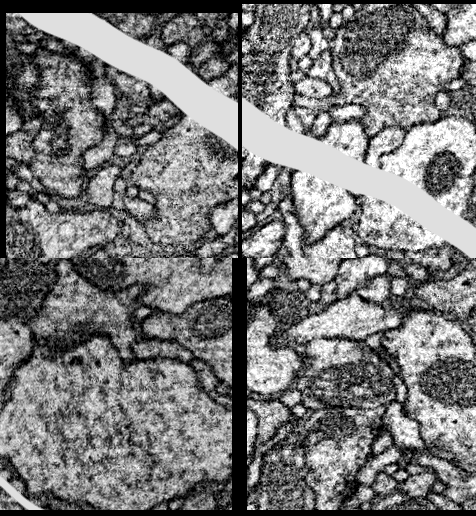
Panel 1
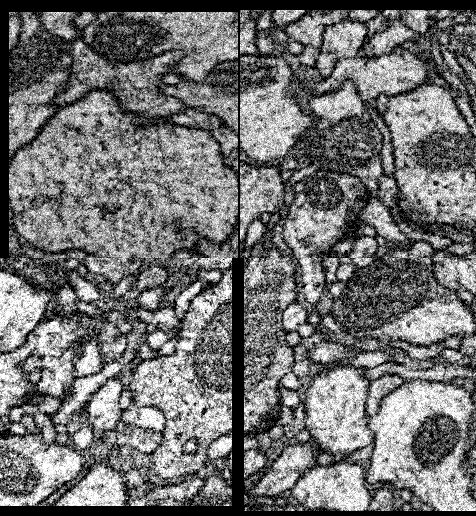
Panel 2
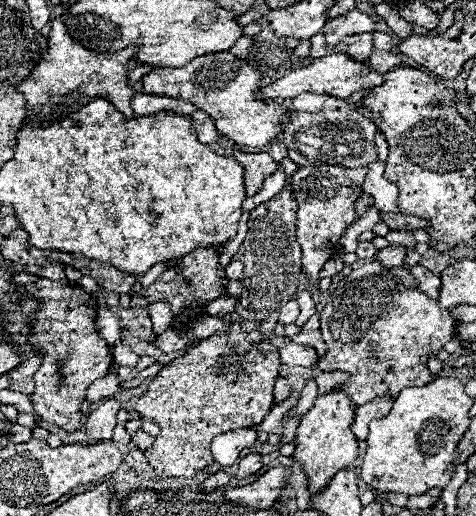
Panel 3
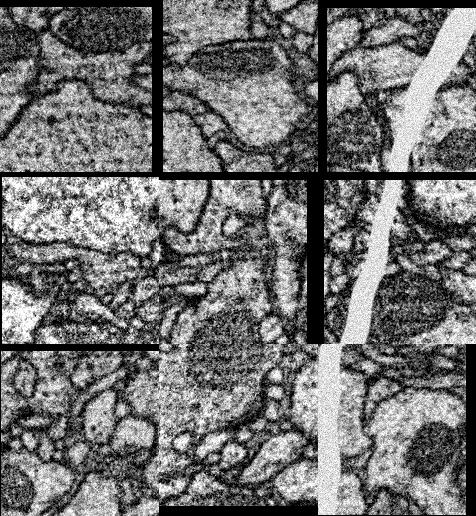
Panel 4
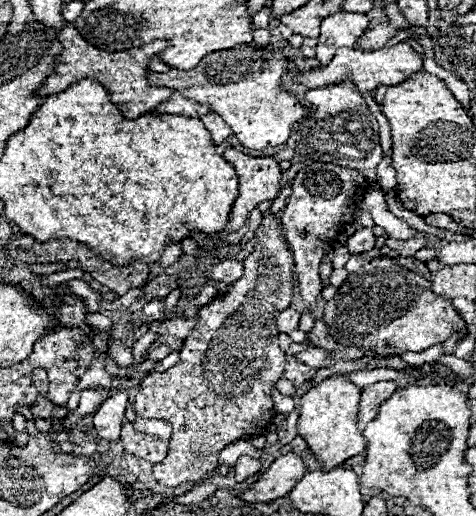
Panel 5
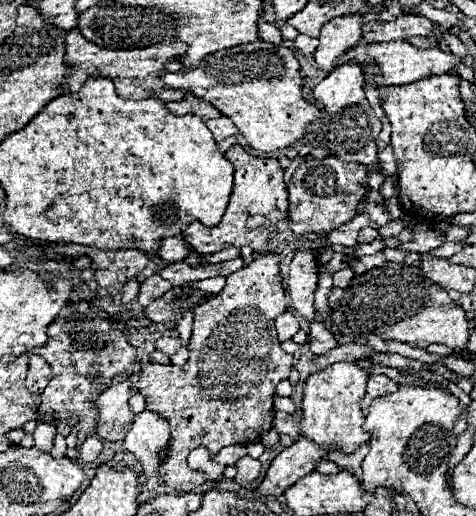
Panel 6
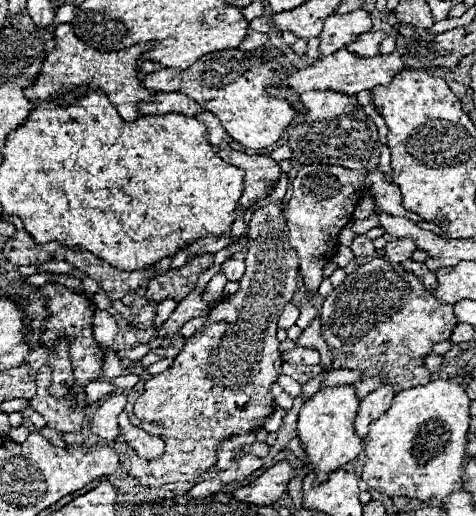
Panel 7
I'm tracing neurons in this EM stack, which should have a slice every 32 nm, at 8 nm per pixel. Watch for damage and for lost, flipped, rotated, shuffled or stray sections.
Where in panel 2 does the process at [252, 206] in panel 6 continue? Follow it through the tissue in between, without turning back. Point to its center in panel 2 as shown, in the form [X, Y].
[261, 191]

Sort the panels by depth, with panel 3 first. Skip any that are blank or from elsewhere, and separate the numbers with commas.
3, 1, 7, 5, 2, 4, 6

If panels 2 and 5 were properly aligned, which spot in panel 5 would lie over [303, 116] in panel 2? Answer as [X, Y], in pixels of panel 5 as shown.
[302, 106]

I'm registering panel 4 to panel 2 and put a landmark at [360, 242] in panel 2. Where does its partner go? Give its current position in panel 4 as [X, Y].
[357, 237]

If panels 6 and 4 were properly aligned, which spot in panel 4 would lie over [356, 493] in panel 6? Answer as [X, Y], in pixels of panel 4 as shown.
[358, 495]

